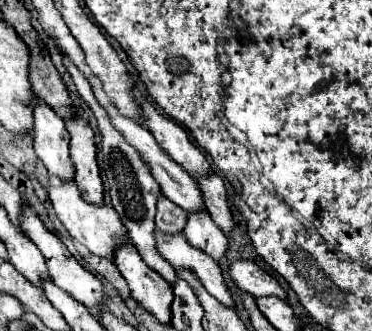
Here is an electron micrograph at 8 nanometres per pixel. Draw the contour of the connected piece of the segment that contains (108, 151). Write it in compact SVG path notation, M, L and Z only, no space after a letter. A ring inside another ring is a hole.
M63 57L63 63L67 67L67 71L73 77L73 83L77 85L77 91L81 95L81 99L91 107L95 119L97 119L97 129L101 133L101 151L103 151L103 171L107 177L107 185L109 185L109 195L111 195L111 205L115 207L115 211L119 213L123 225L127 227L127 235L131 239L131 243L137 247L139 255L145 259L145 263L157 271L163 279L167 279L171 285L175 281L175 269L157 253L155 249L155 239L153 239L153 229L155 229L155 203L159 199L159 185L153 181L153 177L149 175L147 167L143 165L139 153L129 147L129 143L121 137L121 133L111 125L107 113L103 111L103 107L95 101L93 91L89 81L83 77L83 73L67 59Z

